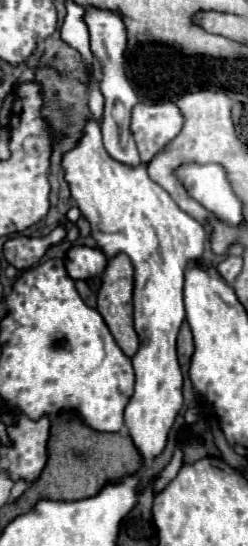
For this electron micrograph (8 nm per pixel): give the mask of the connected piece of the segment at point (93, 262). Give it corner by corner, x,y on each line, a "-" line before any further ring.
71,246
65,254
65,268
73,280
99,276
107,264
107,256
99,248

